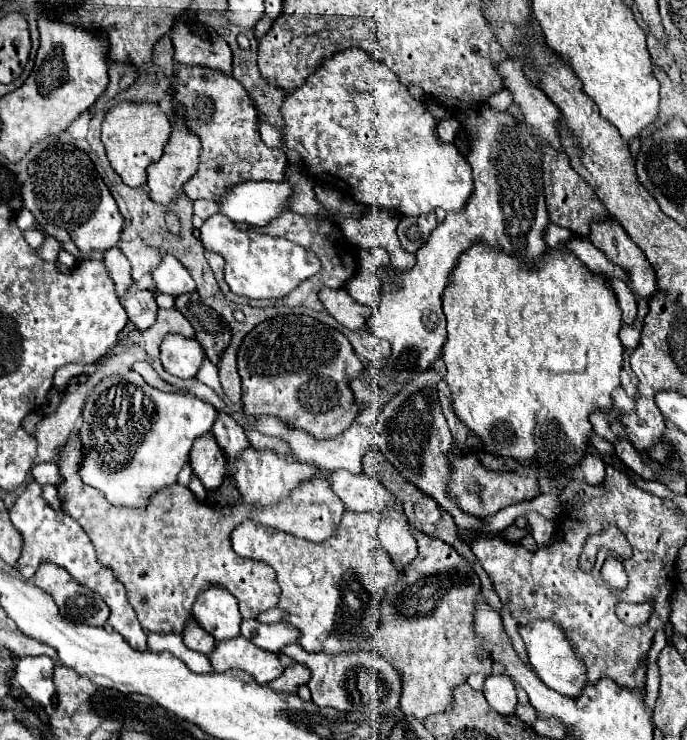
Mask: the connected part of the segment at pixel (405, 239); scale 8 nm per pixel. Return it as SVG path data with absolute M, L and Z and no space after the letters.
M421 215L421 217L401 217L397 225L397 237L401 247L409 253L415 253L437 227L435 215Z

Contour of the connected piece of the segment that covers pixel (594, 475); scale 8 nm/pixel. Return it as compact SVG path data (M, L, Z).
M585 455L581 461L581 471L585 475L585 481L589 485L599 485L605 477L605 463L599 457L593 455Z

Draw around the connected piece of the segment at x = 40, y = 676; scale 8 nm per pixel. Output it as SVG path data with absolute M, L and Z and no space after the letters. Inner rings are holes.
M21 657L15 667L17 683L43 707L51 707L51 697L55 695L53 667L55 663L49 657Z

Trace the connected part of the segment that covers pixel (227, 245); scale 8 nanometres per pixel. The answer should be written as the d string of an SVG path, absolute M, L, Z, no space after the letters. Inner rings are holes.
M223 215L209 217L201 231L201 241L225 257L225 281L231 291L251 299L281 299L291 293L303 279L317 273L317 256L309 249L293 245L283 237L269 237L237 229L233 221Z

